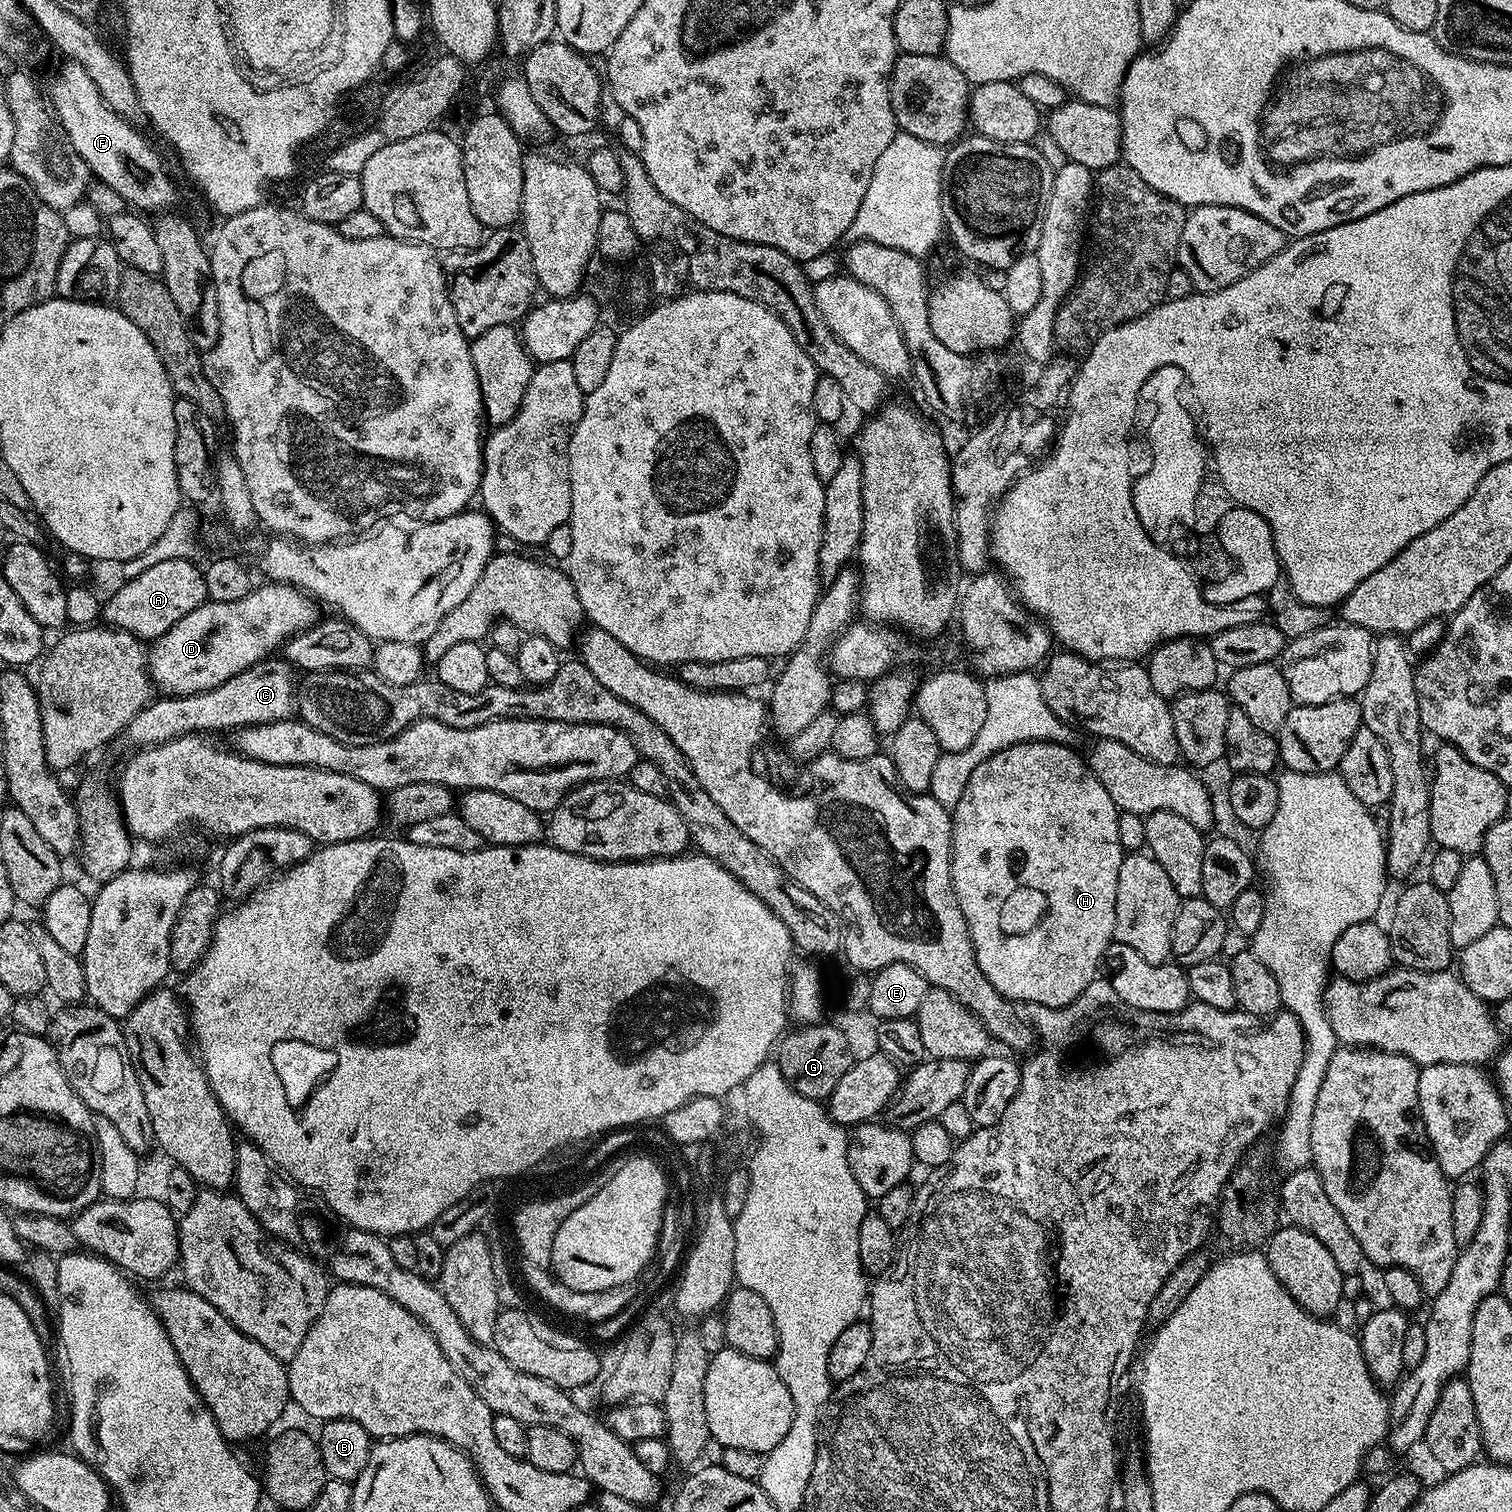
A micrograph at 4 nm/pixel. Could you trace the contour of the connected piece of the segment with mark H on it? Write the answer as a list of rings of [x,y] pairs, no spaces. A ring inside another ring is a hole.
[[[1049,740],[1046,742],[1026,742],[1025,744],[1015,744],[1006,750],[1002,750],[998,754],[994,754],[990,758],[986,758],[986,762],[982,762],[982,766],[978,766],[978,770],[974,770],[974,774],[970,774],[970,782],[966,782],[966,790],[962,790],[962,798],[958,798],[955,808],[951,809],[952,817],[952,890],[956,893],[956,905],[962,910],[962,914],[968,923],[968,933],[972,939],[972,949],[976,955],[976,965],[982,970],[982,974],[986,974],[986,978],[994,986],[994,990],[998,990],[1005,996],[1007,1000],[1013,1002],[1021,1002],[1025,1000],[1028,1006],[1039,1006],[1042,1008],[1065,1008],[1070,1002],[1074,1002],[1074,998],[1078,998],[1078,994],[1082,994],[1082,990],[1086,990],[1086,986],[1092,980],[1097,979],[1098,973],[1102,968],[1104,951],[1108,949],[1109,944],[1113,943],[1114,937],[1114,902],[1118,894],[1118,866],[1122,866],[1125,858],[1125,851],[1118,842],[1118,818],[1120,812],[1116,803],[1110,798],[1110,794],[1106,794],[1106,790],[1102,786],[1102,782],[1098,782],[1098,778],[1088,769],[1087,763],[1083,759],[1080,760],[1075,756],[1073,749],[1066,744],[1051,744]]]

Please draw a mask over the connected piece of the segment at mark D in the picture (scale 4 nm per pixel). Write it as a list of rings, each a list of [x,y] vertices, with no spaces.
[[[264,582],[264,585],[253,587],[246,598],[238,598],[238,602],[214,602],[208,600],[199,604],[186,618],[181,618],[177,624],[170,626],[166,634],[157,640],[151,641],[147,649],[148,675],[152,683],[165,696],[189,696],[206,690],[214,690],[214,686],[222,686],[234,674],[242,674],[250,666],[259,664],[260,661],[269,659],[272,652],[283,646],[294,634],[312,627],[317,623],[317,601],[290,584]]]

